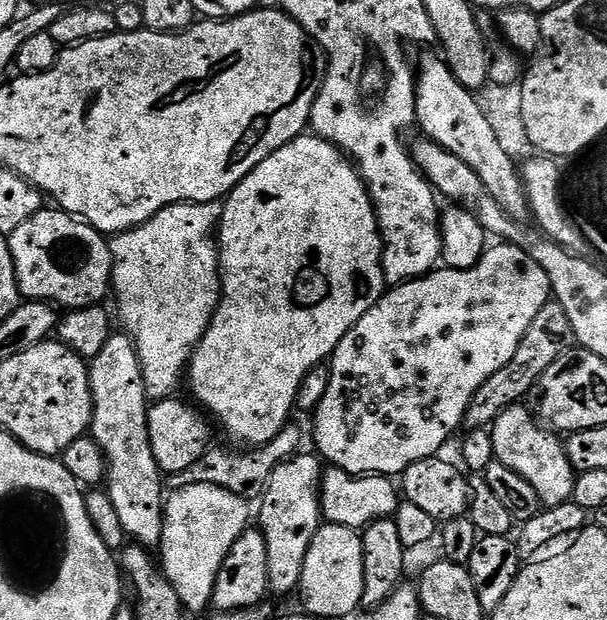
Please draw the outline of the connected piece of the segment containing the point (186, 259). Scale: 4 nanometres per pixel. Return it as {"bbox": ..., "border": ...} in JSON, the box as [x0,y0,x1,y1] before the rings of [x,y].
{"bbox":[110,203,218,397],"border":[[[215,203],[172,204],[161,212],[155,212],[149,220],[143,220],[138,227],[117,232],[111,237],[110,292],[116,295],[116,312],[124,327],[121,329],[136,348],[144,390],[149,397],[171,397],[176,392],[176,382],[179,378],[181,381],[192,350],[204,336],[212,319],[218,303],[218,256],[214,251],[214,229],[217,224],[218,208]]]}

